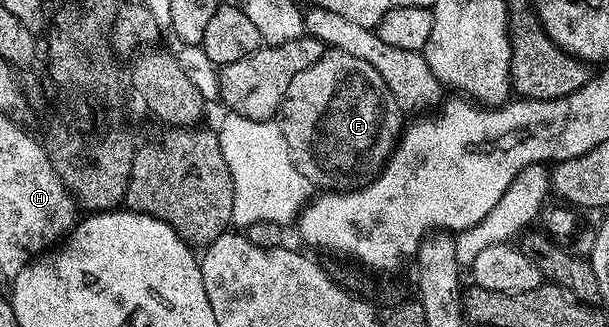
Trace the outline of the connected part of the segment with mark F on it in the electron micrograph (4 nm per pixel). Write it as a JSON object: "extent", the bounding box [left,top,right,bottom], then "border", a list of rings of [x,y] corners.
{"extent":[278,50,406,189],"border":[[[325,50],[324,55],[314,61],[286,89],[278,112],[282,137],[286,137],[286,149],[290,149],[290,161],[316,189],[344,189],[348,179],[364,175],[368,170],[379,168],[396,150],[396,144],[406,126],[406,112],[400,108],[394,93],[386,85],[382,73],[372,65],[366,65],[362,57],[354,57],[345,51]]]}

